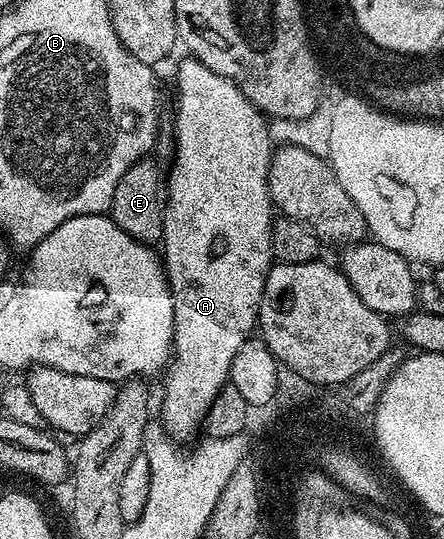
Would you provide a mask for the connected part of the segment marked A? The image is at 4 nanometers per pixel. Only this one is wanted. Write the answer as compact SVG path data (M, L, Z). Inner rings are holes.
M193 57L178 67L178 156L174 159L174 168L169 168L168 198L166 200L166 220L161 246L164 251L164 266L166 276L170 281L170 292L174 294L174 349L168 370L165 372L166 388L162 391L162 416L160 422L166 429L166 434L175 441L190 439L206 422L206 415L210 406L216 401L222 388L227 386L230 378L230 366L240 353L240 349L247 346L248 340L255 334L258 321L258 306L264 293L266 278L272 264L275 262L273 249L273 227L276 220L276 207L270 198L270 157L272 154L271 128L267 120L253 107L251 96L245 95L237 83L226 79L223 75L212 73L201 61Z

